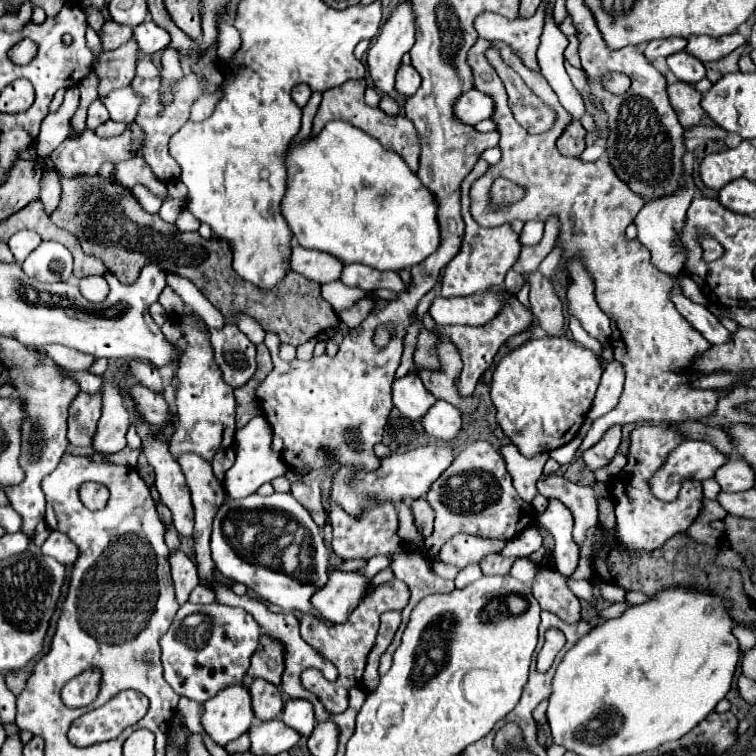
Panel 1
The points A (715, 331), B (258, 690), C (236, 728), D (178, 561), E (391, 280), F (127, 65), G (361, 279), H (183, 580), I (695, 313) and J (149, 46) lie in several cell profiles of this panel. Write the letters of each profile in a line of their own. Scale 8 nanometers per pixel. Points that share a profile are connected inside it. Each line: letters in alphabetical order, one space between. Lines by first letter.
A I
B
C
D H
E G
F
J

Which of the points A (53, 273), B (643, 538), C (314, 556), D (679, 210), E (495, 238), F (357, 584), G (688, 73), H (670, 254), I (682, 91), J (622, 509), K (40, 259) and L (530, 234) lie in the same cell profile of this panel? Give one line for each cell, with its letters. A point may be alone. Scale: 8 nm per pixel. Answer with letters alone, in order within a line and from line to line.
A K
B J
C
D H
E
F
G
I
L

